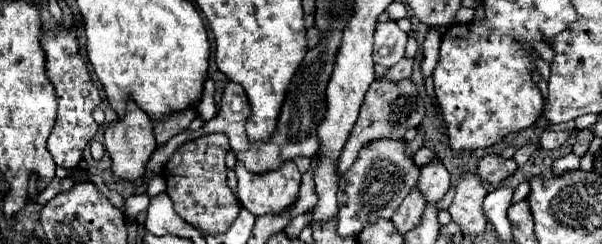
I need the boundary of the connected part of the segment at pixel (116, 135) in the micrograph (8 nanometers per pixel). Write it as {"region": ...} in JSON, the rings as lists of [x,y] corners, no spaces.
{"region":[[[128,104],[126,116],[122,120],[116,120],[112,126],[108,126],[104,130],[104,146],[112,158],[112,180],[114,182],[118,182],[118,180],[136,182],[138,178],[144,176],[146,164],[156,150],[152,120],[140,108],[134,108],[134,104]]]}

